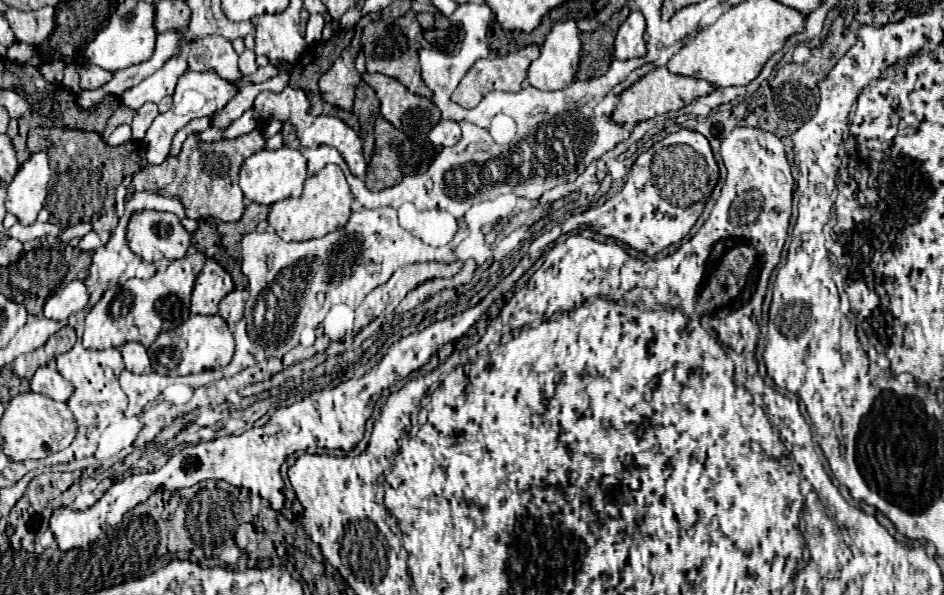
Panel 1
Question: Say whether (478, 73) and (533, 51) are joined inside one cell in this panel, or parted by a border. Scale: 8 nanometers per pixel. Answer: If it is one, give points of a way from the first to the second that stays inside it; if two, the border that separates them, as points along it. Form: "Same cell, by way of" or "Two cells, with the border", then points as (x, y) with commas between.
Same cell, by way of (505, 62)

